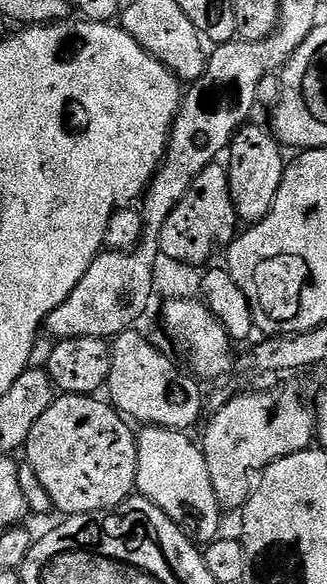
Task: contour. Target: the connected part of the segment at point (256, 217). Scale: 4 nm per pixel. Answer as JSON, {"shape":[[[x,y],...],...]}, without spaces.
{"shape":[[[244,125],[232,140],[229,147],[231,162],[229,161],[227,166],[235,214],[243,224],[254,224],[269,216],[277,200],[277,188],[281,188],[285,169],[285,157],[283,158],[282,154],[284,151],[281,149],[279,139],[266,125],[263,125],[264,127],[251,125]]]}

